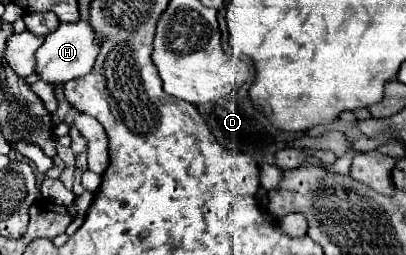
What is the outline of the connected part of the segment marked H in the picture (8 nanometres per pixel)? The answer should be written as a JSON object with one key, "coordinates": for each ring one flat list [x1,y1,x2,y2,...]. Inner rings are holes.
{"coordinates":[[78,20,74,24,60,24,60,28,48,34,44,38,44,44,36,50,36,74,40,76,40,80,52,86,82,78,92,70,94,60,98,56,98,48,100,44,96,44,96,34,86,20]]}

